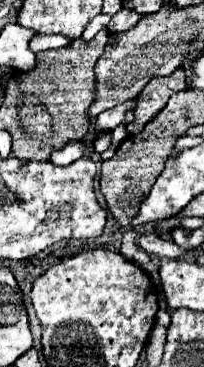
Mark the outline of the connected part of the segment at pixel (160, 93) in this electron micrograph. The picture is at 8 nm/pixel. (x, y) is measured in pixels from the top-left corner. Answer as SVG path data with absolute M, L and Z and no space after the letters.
M182 68L164 78L152 78L142 94L138 96L138 104L134 108L134 122L126 126L128 134L138 134L148 120L152 120L168 102L168 98L180 90L186 90L186 74Z

